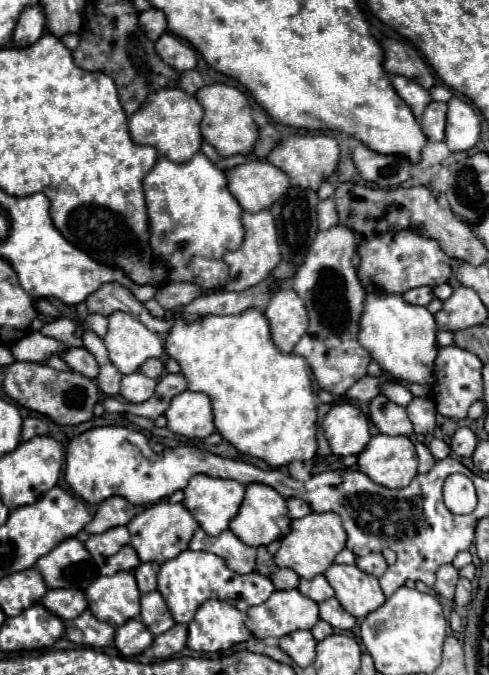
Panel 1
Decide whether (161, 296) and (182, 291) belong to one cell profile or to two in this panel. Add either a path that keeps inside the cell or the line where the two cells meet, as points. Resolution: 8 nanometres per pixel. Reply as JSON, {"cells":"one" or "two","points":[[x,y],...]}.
{"cells":"one","points":[[172,290]]}

